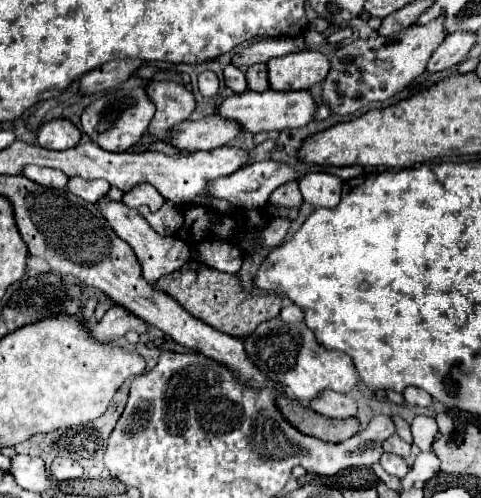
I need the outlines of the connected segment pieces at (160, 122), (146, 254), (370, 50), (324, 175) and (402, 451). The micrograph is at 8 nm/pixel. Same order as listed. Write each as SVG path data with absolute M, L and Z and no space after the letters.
M150 82L146 92L156 104L156 114L148 128L148 132L156 132L156 136L164 136L168 128L186 120L196 106L192 92L178 82Z
M102 198L100 202L100 208L102 208L102 216L106 218L106 222L112 226L112 230L122 238L126 240L132 250L136 252L136 258L142 266L142 276L144 280L148 280L150 284L154 284L156 280L160 280L162 276L168 276L176 270L180 270L188 256L190 256L190 246L184 244L184 240L178 240L174 236L162 236L158 234L156 230L152 230L152 226L138 214L138 210L130 210L124 202L114 202L114 200L108 200L108 198Z
M434 20L432 24L420 26L420 28L406 28L392 36L376 36L376 38L356 38L342 46L338 46L332 68L326 80L320 88L322 104L330 106L332 114L354 114L362 106L370 102L384 102L392 98L394 94L402 92L414 78L424 74L428 56L432 50L436 50L442 40L446 38L444 28L440 28L440 20Z
M310 172L300 180L300 192L312 206L334 208L340 202L342 180L330 172Z
M398 434L390 436L388 440L384 440L382 448L384 448L384 452L398 454L398 456L406 456L406 454L410 454L410 444L408 444L408 442L404 442Z

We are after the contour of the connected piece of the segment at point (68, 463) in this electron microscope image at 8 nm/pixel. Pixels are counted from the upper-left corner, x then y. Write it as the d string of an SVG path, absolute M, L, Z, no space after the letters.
M54 458L52 466L50 466L50 474L58 482L70 480L70 478L80 478L82 476L82 466L76 460L70 460L70 458Z

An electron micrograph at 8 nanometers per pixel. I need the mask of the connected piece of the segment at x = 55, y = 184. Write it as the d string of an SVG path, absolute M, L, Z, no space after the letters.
M32 166L32 168L24 168L24 176L34 180L36 184L40 186L46 186L46 188L58 188L58 190L64 190L68 186L68 176L60 170L54 170L54 168L40 168L40 166Z

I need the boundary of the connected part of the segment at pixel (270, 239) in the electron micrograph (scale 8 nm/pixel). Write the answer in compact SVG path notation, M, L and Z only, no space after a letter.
M274 218L274 220L266 226L266 230L260 234L262 246L266 246L266 248L278 246L278 244L284 240L290 224L292 224L290 218Z

